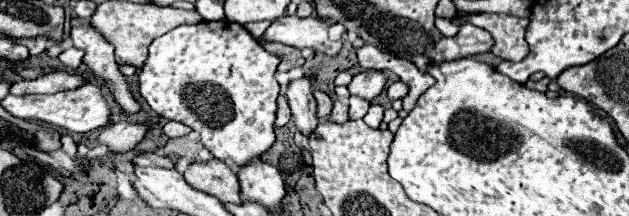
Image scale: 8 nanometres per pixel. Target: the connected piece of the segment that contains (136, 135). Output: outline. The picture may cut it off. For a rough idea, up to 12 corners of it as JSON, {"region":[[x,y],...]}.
{"region":[[118,122],[98,142],[112,152],[132,150],[148,132],[148,122]]}

